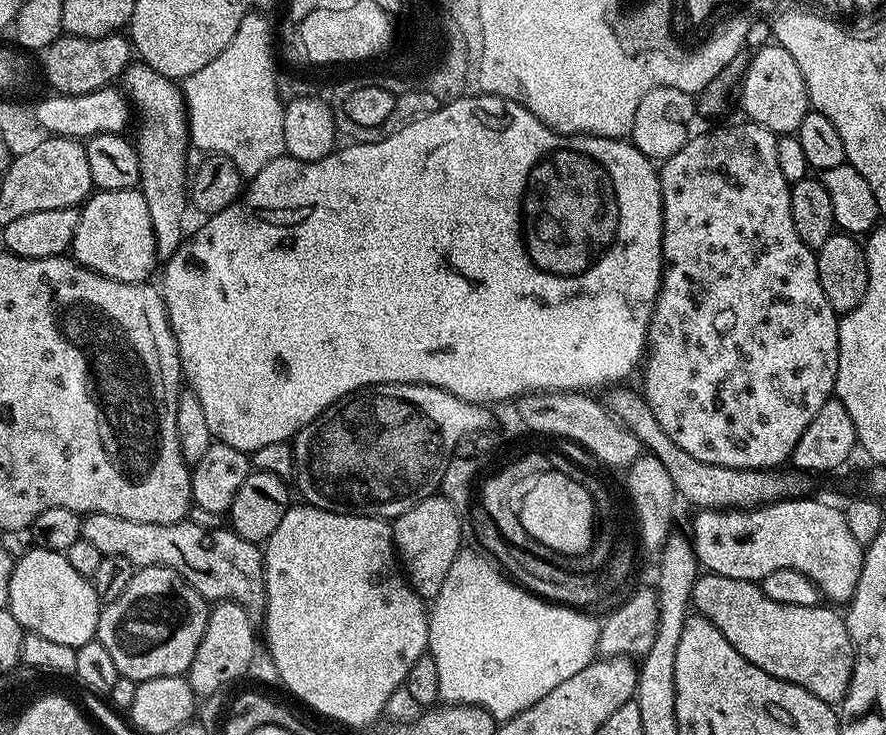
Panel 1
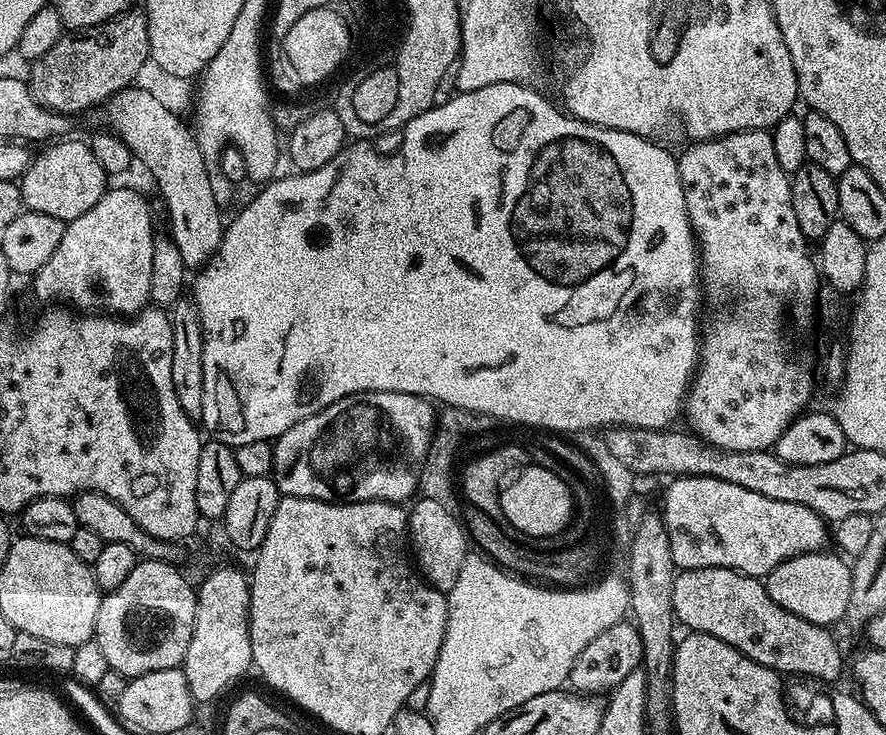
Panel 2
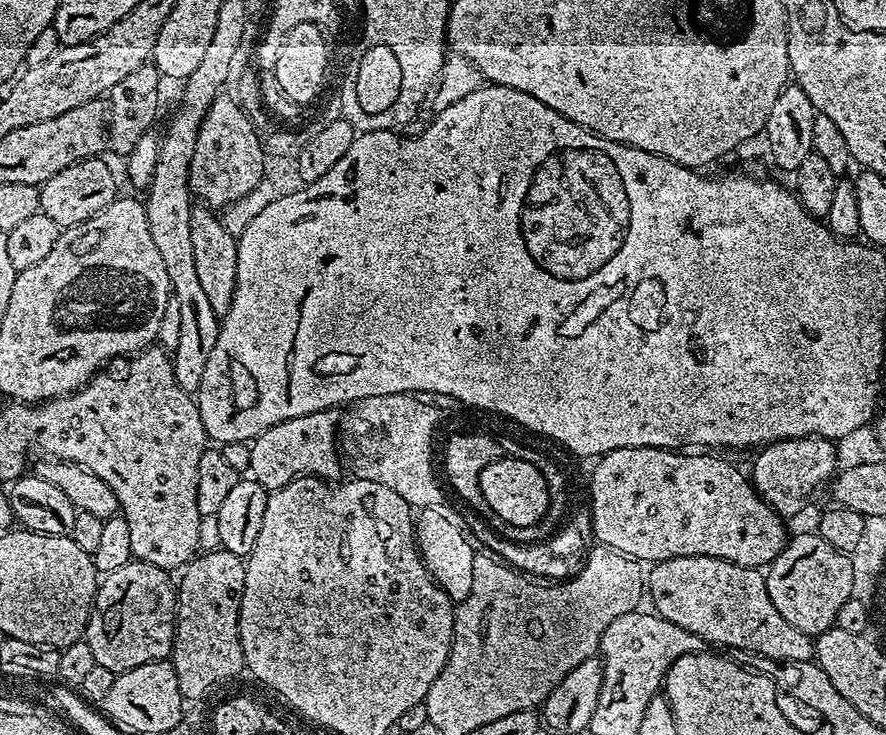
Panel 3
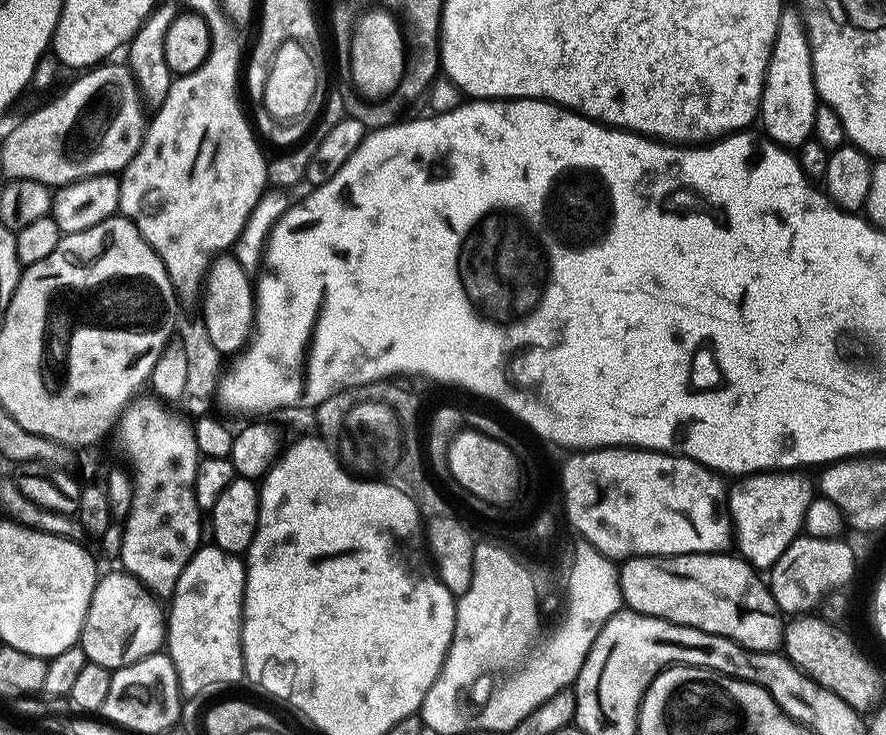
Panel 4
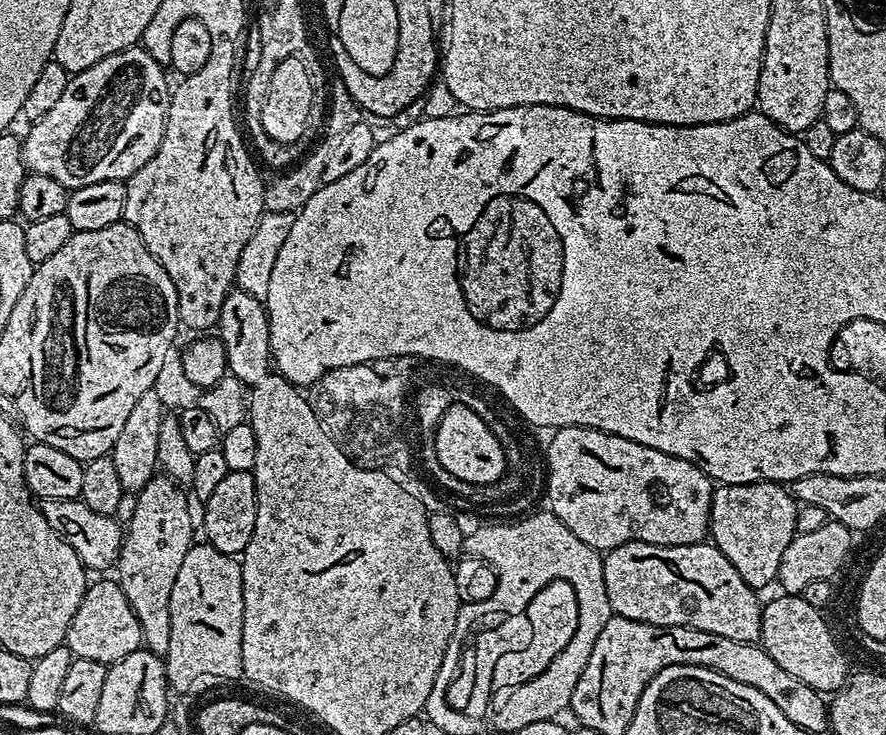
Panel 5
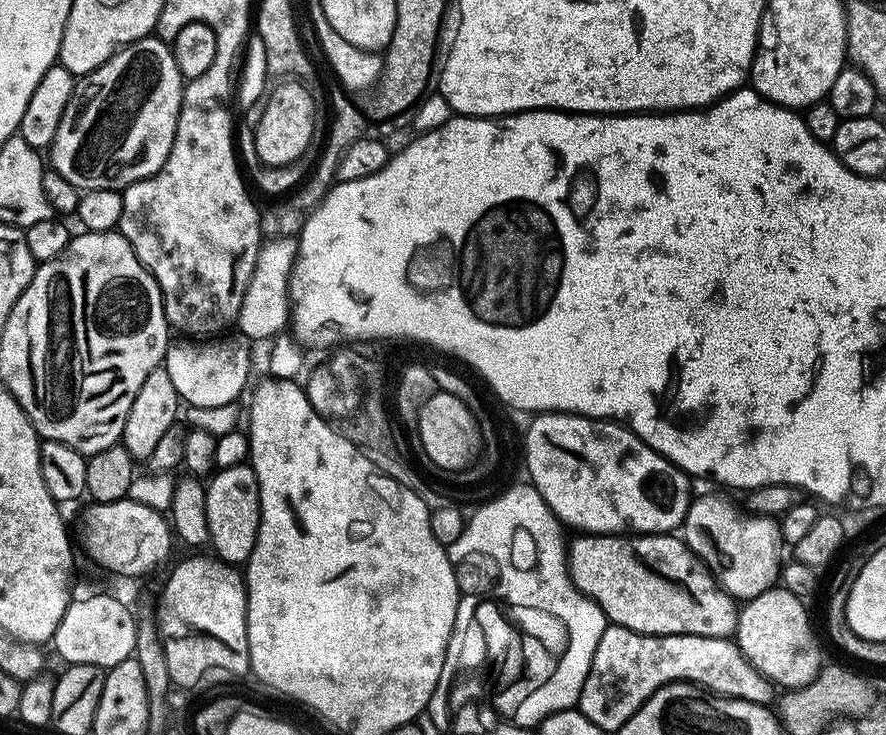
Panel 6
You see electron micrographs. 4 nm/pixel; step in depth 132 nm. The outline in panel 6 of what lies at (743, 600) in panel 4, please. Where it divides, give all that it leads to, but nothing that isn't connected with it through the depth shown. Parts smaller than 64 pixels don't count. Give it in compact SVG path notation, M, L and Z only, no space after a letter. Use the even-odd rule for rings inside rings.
M580 534L577 537L574 542L569 543L567 549L568 572L577 590L602 608L609 623L629 628L644 636L698 636L723 640L729 639L735 633L736 625L740 623L737 601L720 587L714 574L706 569L705 564L688 546L684 550L684 568L680 568L680 580L676 580L676 576L672 576L672 572L668 572L668 568L664 568L664 564L660 564L660 560L652 560L652 544L648 544L648 548L636 548L636 544L644 544L644 534L631 538L624 534Z

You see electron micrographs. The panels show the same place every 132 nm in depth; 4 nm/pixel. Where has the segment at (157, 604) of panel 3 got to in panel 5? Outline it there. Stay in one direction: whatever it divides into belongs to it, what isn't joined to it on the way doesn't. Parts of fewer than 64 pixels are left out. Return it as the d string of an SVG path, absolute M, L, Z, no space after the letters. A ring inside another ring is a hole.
M115 579L89 583L84 597L68 627L66 647L77 660L93 660L109 666L116 664L126 654L134 654L142 648L142 630L126 594L122 594Z

